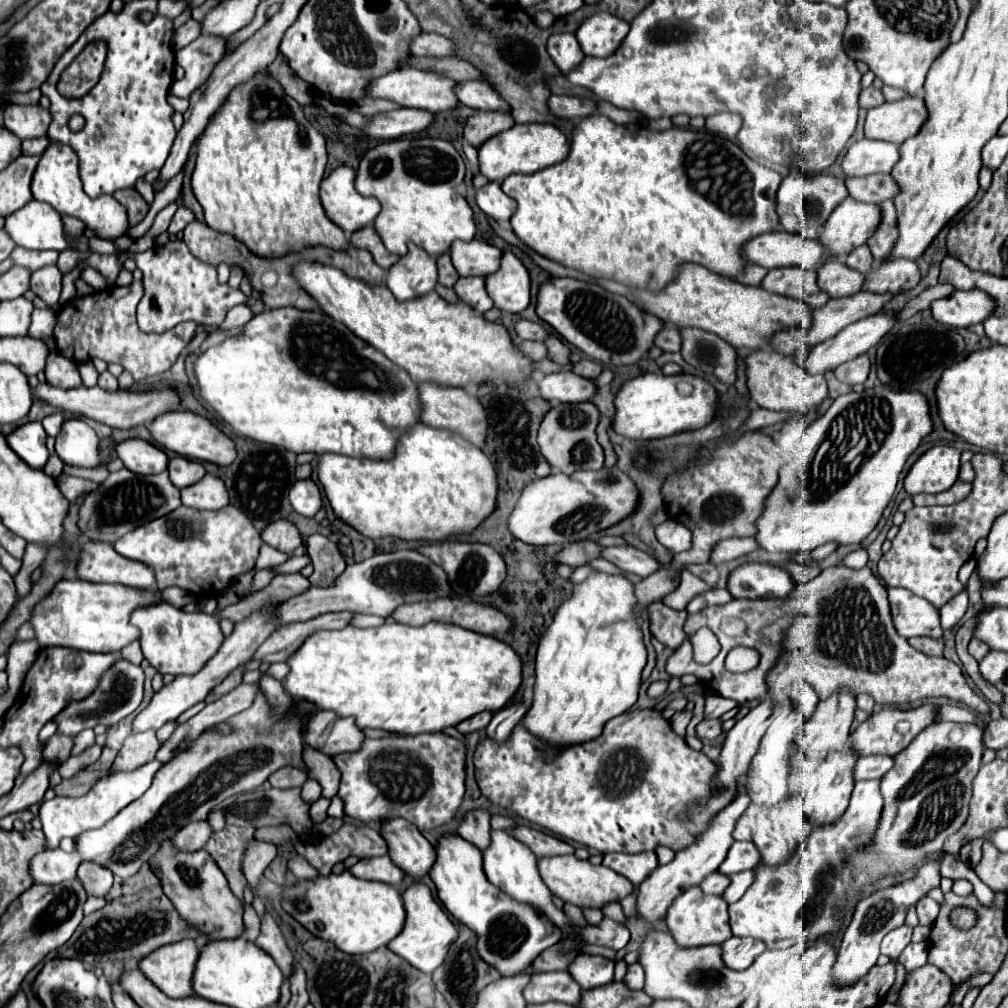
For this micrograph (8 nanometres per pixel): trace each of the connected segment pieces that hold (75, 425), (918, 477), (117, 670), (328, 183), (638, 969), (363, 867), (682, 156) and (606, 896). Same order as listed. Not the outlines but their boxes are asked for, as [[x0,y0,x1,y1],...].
[[56,419,100,467],[904,445,960,495],[56,659,144,735],[320,167,382,235],[624,963,644,989],[348,855,404,885],[502,113,782,291],[538,855,632,907]]

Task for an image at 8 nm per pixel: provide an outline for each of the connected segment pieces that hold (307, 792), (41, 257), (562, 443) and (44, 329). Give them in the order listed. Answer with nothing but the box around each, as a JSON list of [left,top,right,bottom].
[[302,779,322,805],[10,247,58,271],[538,403,604,475],[28,309,56,339]]

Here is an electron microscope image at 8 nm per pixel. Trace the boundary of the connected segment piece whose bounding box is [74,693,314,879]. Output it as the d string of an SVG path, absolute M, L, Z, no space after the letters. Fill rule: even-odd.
M258 693L250 709L228 719L228 723L236 725L236 733L228 737L202 733L188 751L176 755L158 771L152 787L140 799L132 801L100 829L78 835L74 849L80 853L80 859L102 865L122 879L132 877L144 863L150 861L164 841L170 841L176 831L180 831L180 827L192 821L204 821L226 797L260 787L274 771L286 765L306 771L308 767L302 759L304 741L300 731L304 715L312 713L312 709L312 703L300 701L296 717L288 721L274 721L264 695Z

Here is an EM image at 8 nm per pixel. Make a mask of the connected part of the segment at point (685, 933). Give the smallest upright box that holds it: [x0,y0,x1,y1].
[666,885,732,947]

